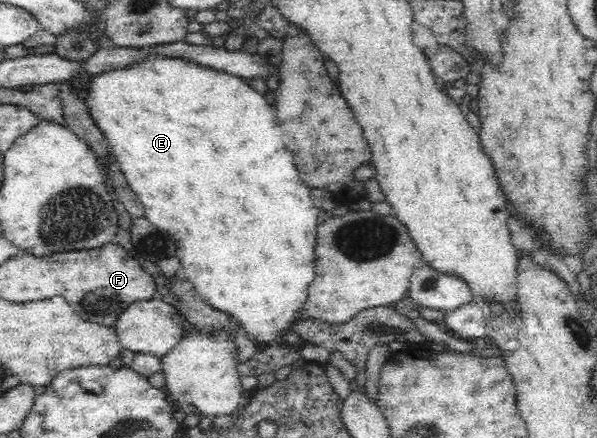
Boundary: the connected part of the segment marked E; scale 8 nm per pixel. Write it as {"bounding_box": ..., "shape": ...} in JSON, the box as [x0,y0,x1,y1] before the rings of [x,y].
{"bounding_box":[86,55,320,349],"shape":[[[149,55],[141,58],[141,62],[133,62],[124,69],[109,70],[109,74],[101,73],[91,81],[91,96],[87,96],[86,108],[91,112],[94,124],[101,129],[109,143],[113,154],[117,157],[120,169],[126,182],[133,190],[138,200],[144,206],[144,216],[160,231],[168,233],[174,242],[174,255],[180,261],[180,274],[187,279],[195,292],[205,304],[215,310],[233,317],[245,330],[245,335],[251,338],[260,349],[274,343],[284,344],[283,336],[293,325],[301,323],[301,310],[308,299],[308,286],[316,277],[316,260],[313,244],[317,242],[317,214],[320,212],[311,199],[311,187],[304,184],[299,171],[284,143],[284,133],[278,125],[273,106],[269,105],[261,93],[241,80],[241,76],[230,75],[225,71],[209,69],[197,65],[197,62],[185,62],[184,58],[163,58]]]}

